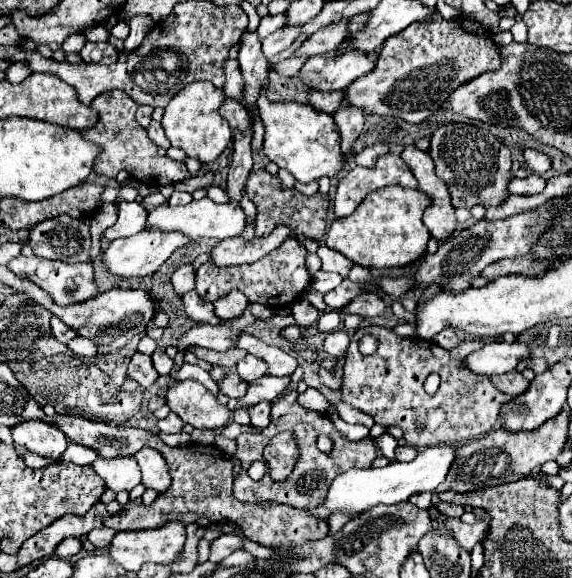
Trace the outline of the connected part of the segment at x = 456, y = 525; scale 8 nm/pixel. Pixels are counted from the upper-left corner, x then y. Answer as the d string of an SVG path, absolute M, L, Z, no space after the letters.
M446 519L446 523L448 523L448 529L454 533L456 541L468 551L472 551L472 547L476 543L484 541L484 537L486 537L486 527L488 527L486 521L474 523L474 525L464 525L460 519Z

